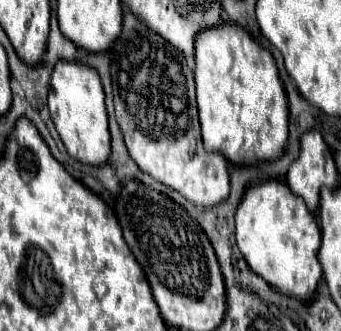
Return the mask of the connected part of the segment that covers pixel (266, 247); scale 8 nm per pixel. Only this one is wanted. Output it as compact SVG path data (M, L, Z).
M266 180L248 188L236 210L236 244L248 266L280 294L308 304L322 278L318 260L320 228L302 198L294 196L280 180Z

